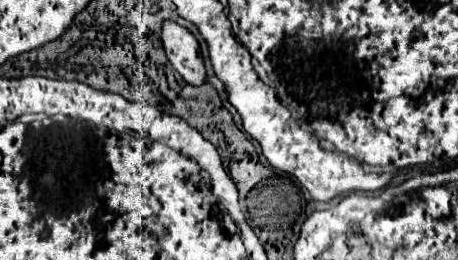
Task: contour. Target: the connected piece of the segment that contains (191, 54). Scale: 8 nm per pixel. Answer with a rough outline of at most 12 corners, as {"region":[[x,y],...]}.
{"region":[[172,21],[162,27],[168,61],[186,83],[206,81],[200,45]]}

